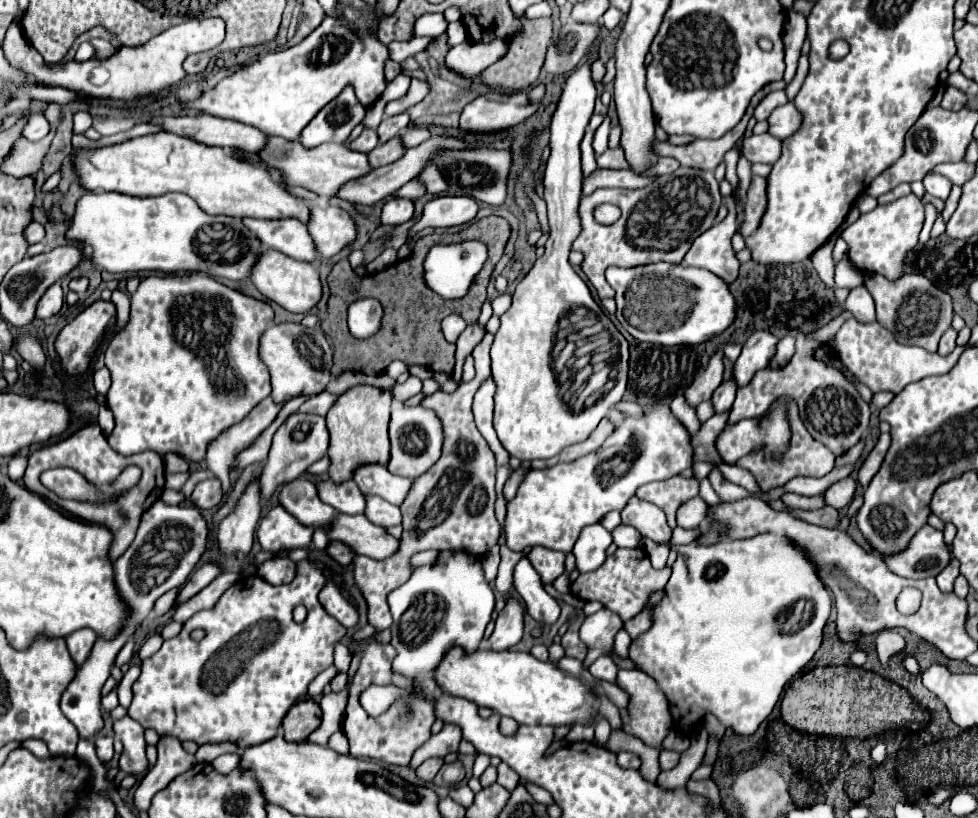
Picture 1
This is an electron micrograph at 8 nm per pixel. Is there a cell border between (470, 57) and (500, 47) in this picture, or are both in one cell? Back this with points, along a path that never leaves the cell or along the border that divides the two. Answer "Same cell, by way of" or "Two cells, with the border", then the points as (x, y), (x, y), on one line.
Same cell, by way of (485, 51)

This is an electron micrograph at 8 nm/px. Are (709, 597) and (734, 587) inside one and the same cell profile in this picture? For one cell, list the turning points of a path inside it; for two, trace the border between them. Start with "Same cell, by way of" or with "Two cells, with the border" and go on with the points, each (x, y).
Same cell, by way of (725, 596)

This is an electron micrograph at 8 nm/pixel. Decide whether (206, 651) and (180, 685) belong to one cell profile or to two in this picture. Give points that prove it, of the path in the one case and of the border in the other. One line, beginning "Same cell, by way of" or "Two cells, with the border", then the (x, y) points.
Same cell, by way of (194, 672)

